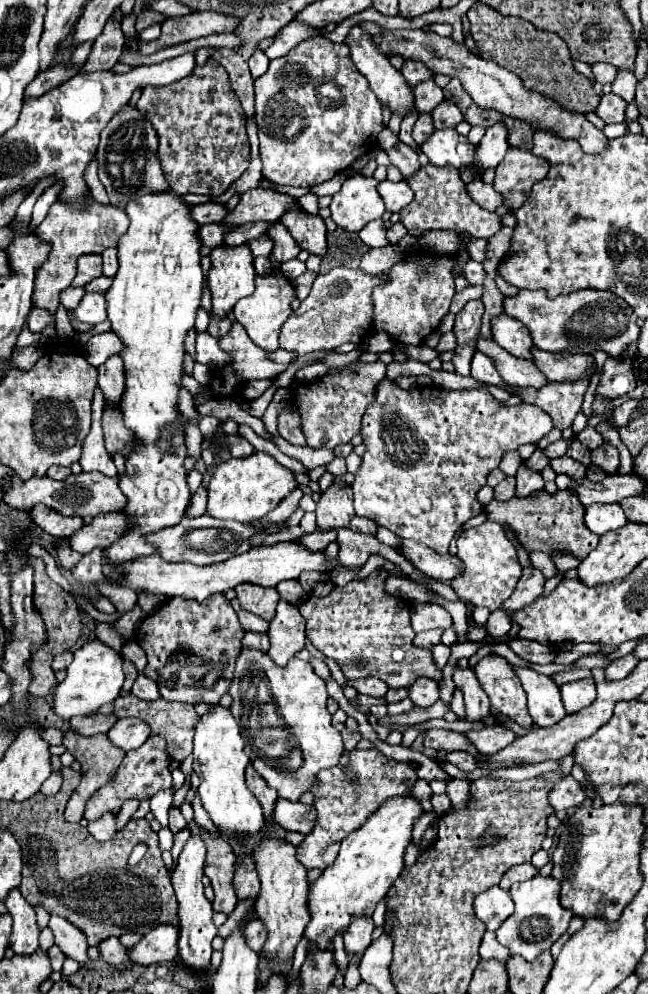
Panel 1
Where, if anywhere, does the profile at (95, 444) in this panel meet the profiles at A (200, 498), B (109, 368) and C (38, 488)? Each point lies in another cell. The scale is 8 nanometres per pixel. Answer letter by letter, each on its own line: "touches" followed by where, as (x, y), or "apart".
A: apart
B: touches (102, 392)
C: touches (101, 472)

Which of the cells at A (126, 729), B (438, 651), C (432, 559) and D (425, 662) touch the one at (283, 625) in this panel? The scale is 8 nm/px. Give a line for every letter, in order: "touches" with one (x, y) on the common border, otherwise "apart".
A: apart
B: apart
C: apart
D: touches (304, 621)

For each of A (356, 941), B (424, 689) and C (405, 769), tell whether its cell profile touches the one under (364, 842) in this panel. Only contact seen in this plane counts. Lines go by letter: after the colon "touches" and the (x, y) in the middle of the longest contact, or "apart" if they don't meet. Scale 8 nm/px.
A: touches (351, 920)
B: apart
C: touches (361, 825)

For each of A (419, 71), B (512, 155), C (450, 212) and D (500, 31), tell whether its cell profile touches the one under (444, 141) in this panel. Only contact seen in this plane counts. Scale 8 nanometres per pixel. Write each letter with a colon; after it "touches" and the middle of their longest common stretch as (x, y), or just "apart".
A: apart
B: apart
C: touches (444, 166)
D: apart

